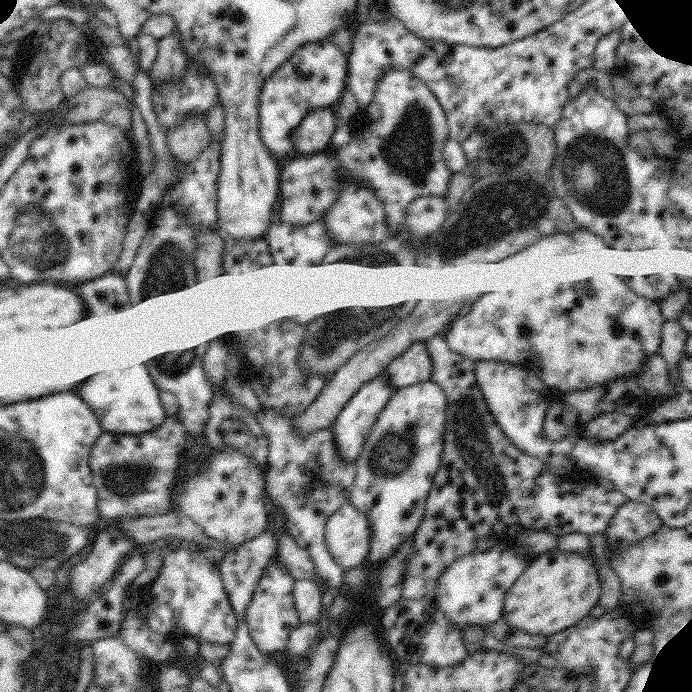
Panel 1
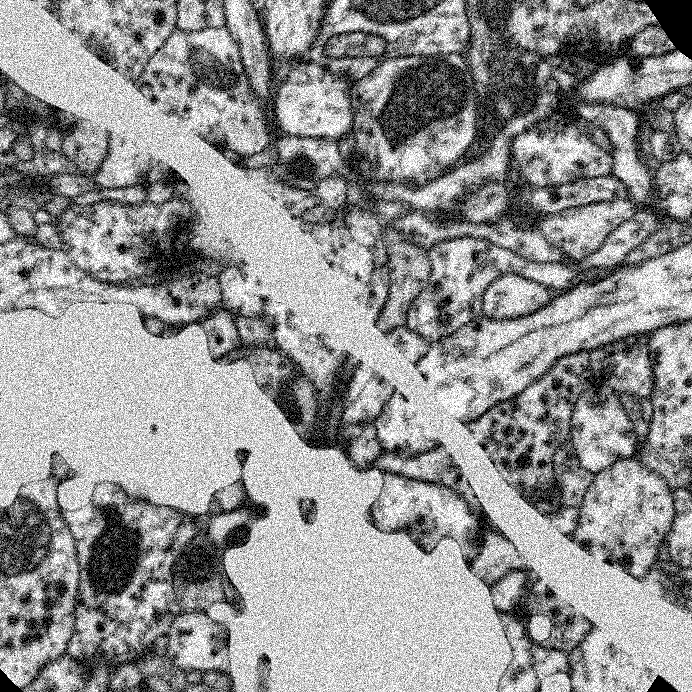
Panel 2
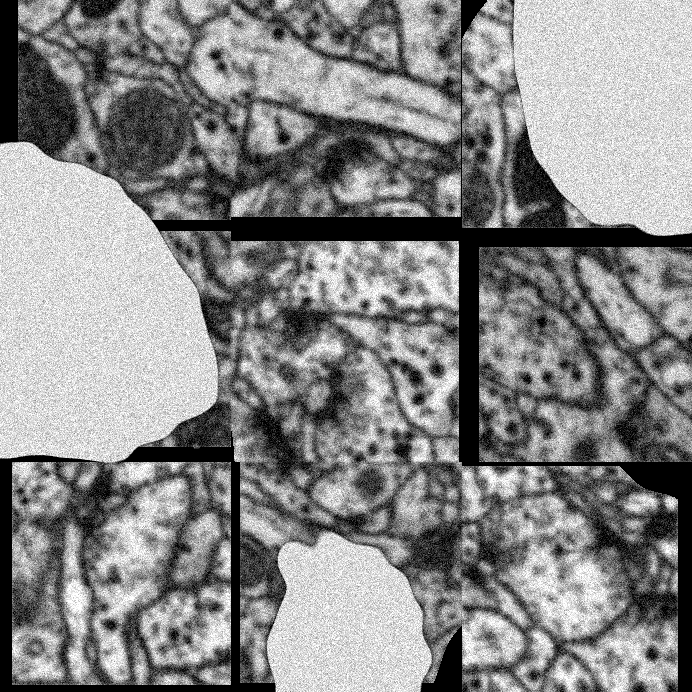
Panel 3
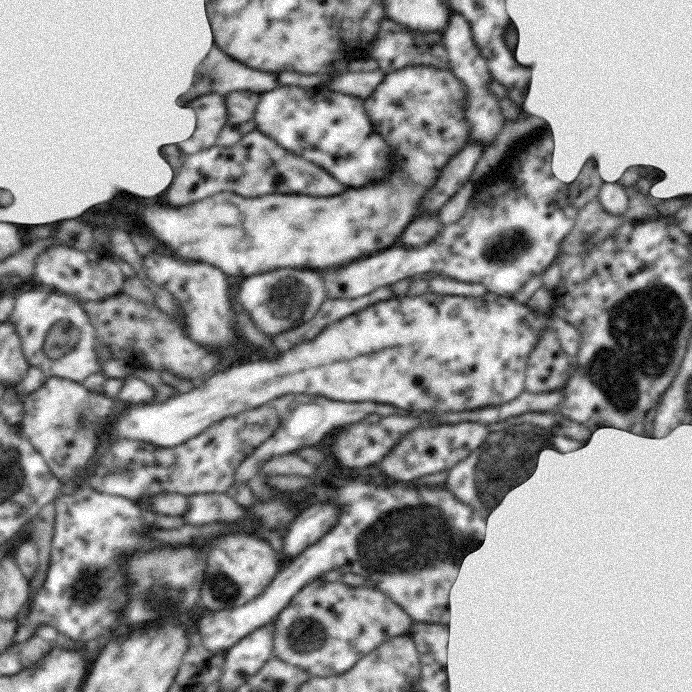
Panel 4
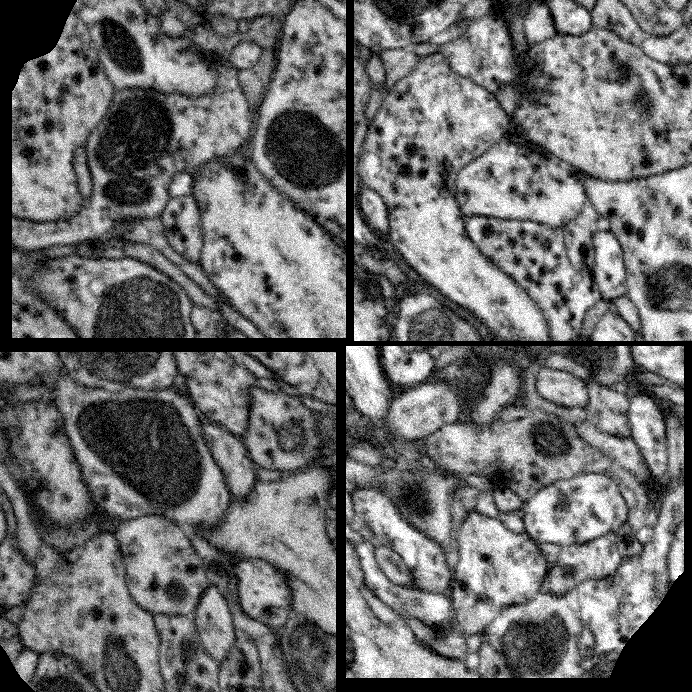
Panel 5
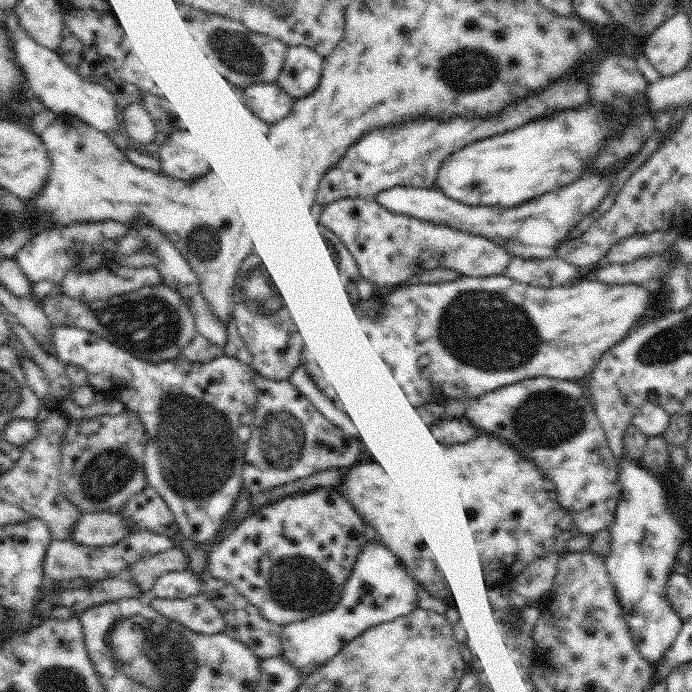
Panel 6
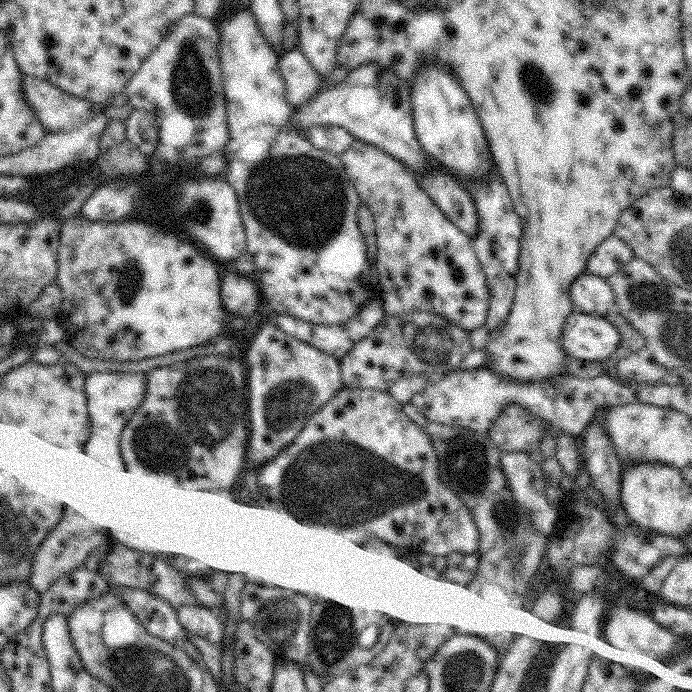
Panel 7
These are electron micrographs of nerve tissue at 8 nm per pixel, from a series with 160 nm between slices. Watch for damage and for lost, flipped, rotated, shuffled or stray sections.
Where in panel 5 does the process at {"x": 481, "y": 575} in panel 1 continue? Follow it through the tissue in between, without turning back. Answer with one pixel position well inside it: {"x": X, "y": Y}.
{"x": 608, "y": 273}

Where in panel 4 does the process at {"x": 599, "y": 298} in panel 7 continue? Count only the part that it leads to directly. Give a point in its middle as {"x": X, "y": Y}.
{"x": 242, "y": 660}

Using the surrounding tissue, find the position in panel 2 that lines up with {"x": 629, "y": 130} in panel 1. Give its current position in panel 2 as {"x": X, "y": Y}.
{"x": 192, "y": 677}

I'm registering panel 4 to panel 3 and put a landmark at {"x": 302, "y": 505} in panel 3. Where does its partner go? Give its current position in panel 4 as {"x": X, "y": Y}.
{"x": 105, "y": 397}

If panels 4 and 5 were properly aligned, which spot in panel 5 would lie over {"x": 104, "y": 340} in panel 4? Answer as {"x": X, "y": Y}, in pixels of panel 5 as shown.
{"x": 527, "y": 481}

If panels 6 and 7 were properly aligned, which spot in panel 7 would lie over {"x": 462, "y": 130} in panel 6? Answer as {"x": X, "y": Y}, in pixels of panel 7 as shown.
{"x": 493, "y": 114}

